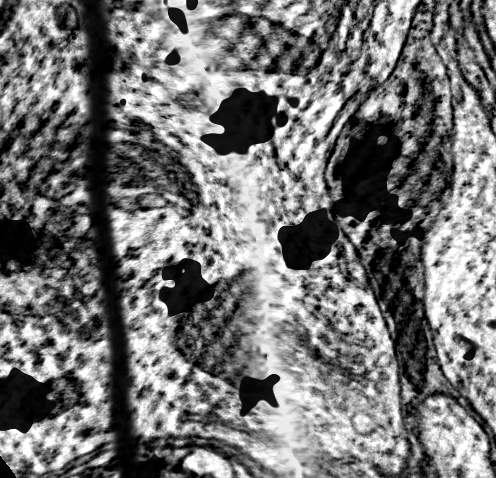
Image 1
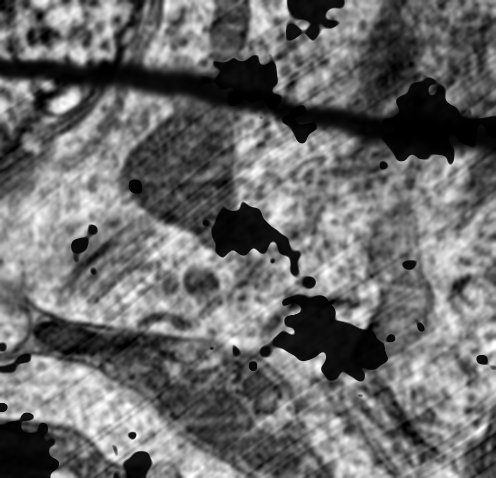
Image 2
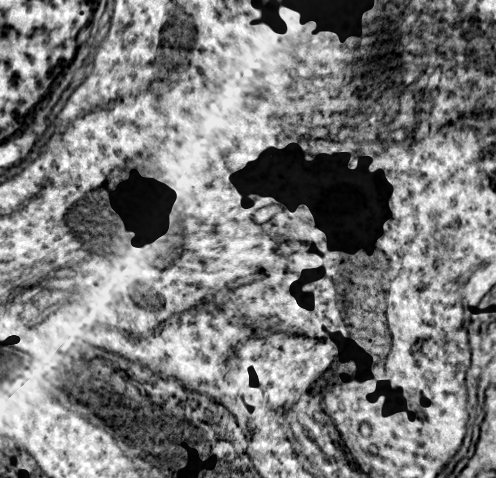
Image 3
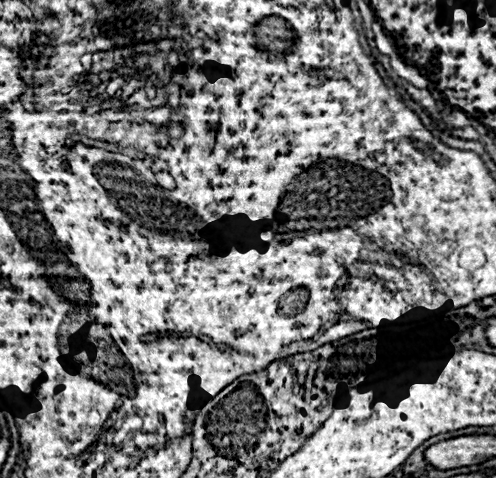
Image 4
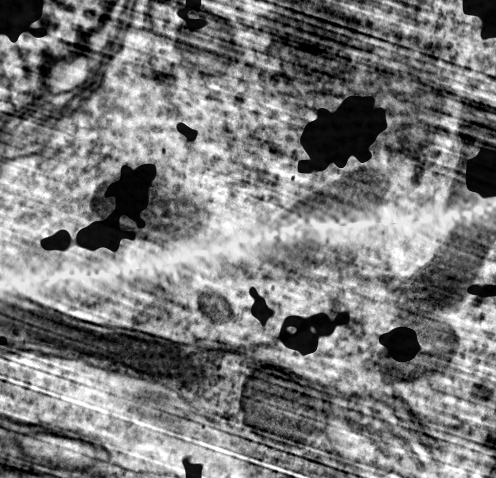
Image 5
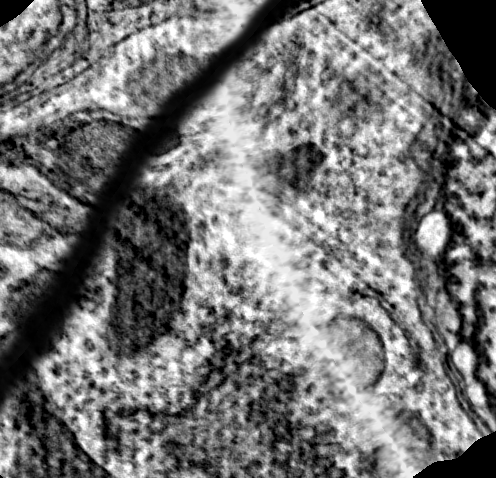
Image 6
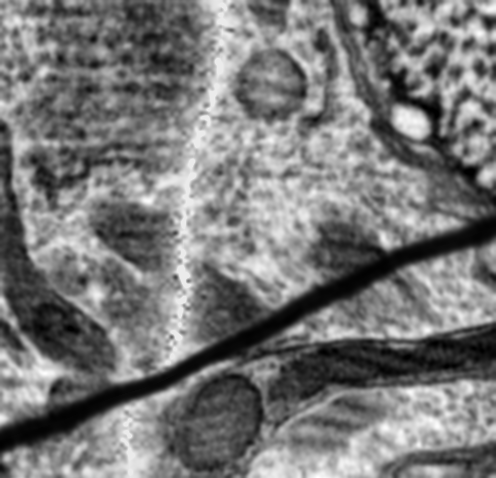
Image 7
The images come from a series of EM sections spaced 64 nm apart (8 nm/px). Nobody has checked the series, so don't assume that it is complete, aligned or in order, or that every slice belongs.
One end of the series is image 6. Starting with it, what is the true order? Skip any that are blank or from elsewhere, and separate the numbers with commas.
6, 7, 5, 4, 1, 2, 3

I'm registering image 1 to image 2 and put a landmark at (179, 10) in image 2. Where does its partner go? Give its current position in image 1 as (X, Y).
(82, 436)

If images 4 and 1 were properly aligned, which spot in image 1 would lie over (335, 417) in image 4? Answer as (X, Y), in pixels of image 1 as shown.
(432, 218)

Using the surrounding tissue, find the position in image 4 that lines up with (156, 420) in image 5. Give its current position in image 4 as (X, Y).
(352, 428)

